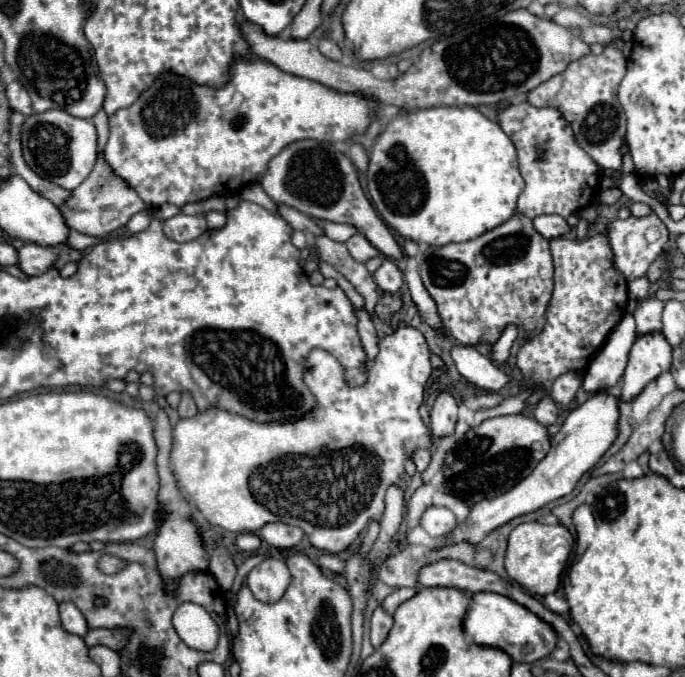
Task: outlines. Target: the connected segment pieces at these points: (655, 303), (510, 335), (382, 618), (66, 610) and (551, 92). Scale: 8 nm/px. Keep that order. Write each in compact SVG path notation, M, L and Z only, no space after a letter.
M646 299L638 305L638 309L634 311L638 335L660 331L660 327L662 327L662 309L664 309L664 303L658 301L658 299Z
M508 325L508 329L502 333L502 337L492 345L492 351L490 351L492 361L506 363L508 357L510 357L510 347L512 347L512 343L514 343L516 337L518 337L516 325Z
M378 607L372 613L372 619L370 619L370 639L372 639L372 645L380 647L384 643L384 639L388 637L390 629L392 629L392 617L382 607Z
M60 603L60 619L62 619L62 627L78 637L84 637L88 631L86 619L84 615L80 615L78 607L74 603Z
M606 45L600 55L588 53L582 59L572 61L560 75L554 75L546 83L528 93L528 101L534 107L556 107L572 125L580 147L602 167L620 169L622 155L620 145L626 135L626 117L618 103L616 91L626 73L626 59L616 45Z

